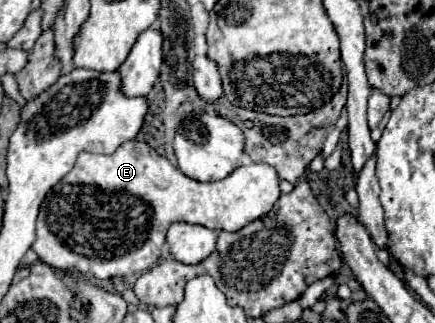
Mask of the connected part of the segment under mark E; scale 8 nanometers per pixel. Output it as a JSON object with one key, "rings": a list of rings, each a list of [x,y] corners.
{"rings":[[[131,140],[109,156],[79,154],[73,170],[45,196],[37,218],[37,238],[31,248],[41,262],[53,268],[93,274],[99,280],[123,278],[157,264],[165,234],[173,222],[237,232],[263,218],[279,196],[279,176],[269,164],[239,166],[225,180],[203,184],[181,174],[147,142]]]}

